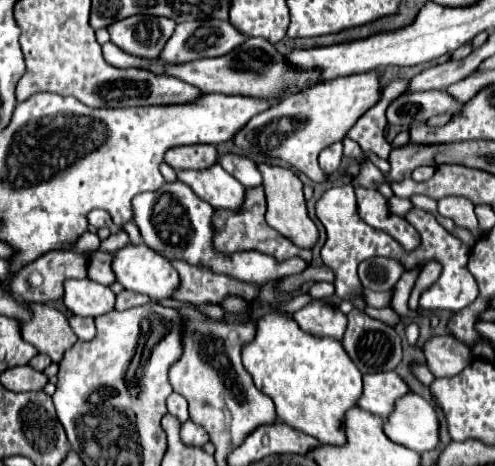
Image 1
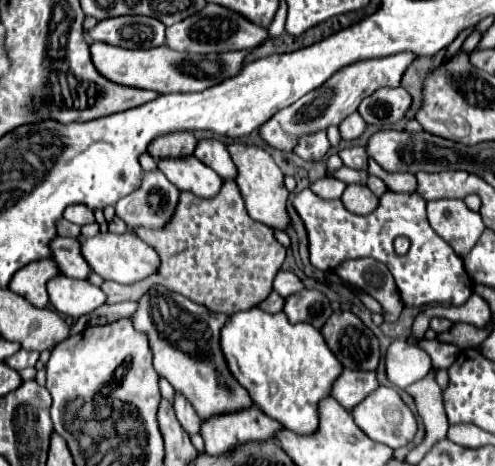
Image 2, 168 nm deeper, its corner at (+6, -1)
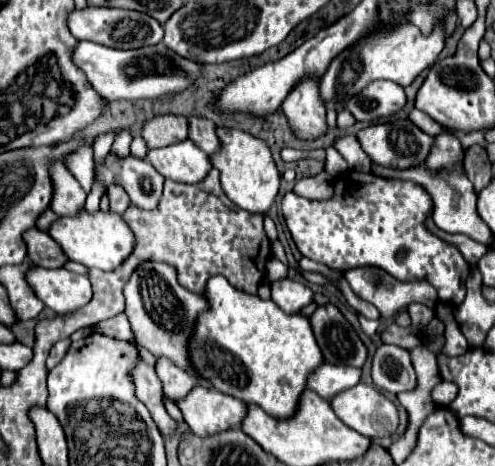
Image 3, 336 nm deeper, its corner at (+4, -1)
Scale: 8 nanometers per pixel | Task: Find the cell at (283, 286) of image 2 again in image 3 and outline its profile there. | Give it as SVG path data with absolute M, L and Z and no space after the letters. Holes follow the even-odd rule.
M271 257L271 259L267 261L267 281L269 281L269 283L287 279L287 271L289 271L287 265L281 263L277 257Z

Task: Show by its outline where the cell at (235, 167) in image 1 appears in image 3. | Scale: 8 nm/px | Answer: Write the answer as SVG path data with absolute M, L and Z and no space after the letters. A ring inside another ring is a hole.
M199 117L189 119L189 139L199 149L203 149L209 157L213 157L215 153L221 151L221 141L215 133L215 125L207 119L199 119Z

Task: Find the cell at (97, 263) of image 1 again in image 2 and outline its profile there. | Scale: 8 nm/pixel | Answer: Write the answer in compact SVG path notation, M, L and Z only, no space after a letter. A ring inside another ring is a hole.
M55 237L55 239L51 239L49 247L51 247L51 259L55 261L57 269L63 275L75 277L75 279L87 279L91 269L89 269L89 265L85 265L85 259L81 257L77 239Z

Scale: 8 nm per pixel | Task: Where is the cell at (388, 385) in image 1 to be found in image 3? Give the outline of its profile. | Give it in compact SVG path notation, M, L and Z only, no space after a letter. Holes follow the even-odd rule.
M327 365L319 367L307 381L307 387L331 401L337 393L343 393L361 383L361 369L347 369L343 365Z

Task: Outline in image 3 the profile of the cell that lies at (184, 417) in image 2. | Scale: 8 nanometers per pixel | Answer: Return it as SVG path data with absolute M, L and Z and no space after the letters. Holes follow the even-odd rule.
M157 359L157 375L163 381L163 393L167 399L171 399L173 403L187 397L187 393L199 385L199 381L195 377L191 377L189 373L181 371L179 367L175 367L169 359Z

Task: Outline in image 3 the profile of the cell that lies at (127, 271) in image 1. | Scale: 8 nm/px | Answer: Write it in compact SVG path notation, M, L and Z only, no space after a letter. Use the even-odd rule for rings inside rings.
M83 211L79 217L61 217L51 225L49 235L61 245L61 249L71 261L77 261L77 263L83 263L85 267L101 269L101 271L115 271L135 251L133 231L127 227L121 215L115 215L111 211L109 213Z

